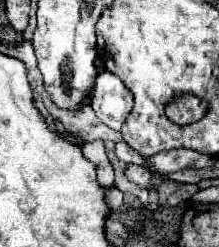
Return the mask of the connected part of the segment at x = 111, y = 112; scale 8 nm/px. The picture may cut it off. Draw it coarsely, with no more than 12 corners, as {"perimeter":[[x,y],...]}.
{"perimeter":[[117,75],[97,77],[91,107],[119,131],[133,97]]}

